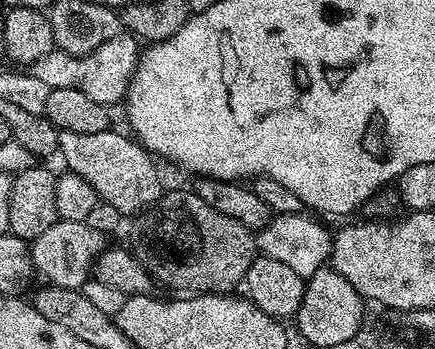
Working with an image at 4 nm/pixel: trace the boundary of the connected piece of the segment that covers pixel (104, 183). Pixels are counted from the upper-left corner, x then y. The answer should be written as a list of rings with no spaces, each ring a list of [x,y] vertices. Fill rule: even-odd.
[[[115,130],[100,134],[58,133],[58,152],[69,171],[80,174],[92,190],[96,190],[99,201],[116,206],[124,214],[141,214],[163,195],[162,180],[158,177],[159,165],[137,139],[121,136]]]

